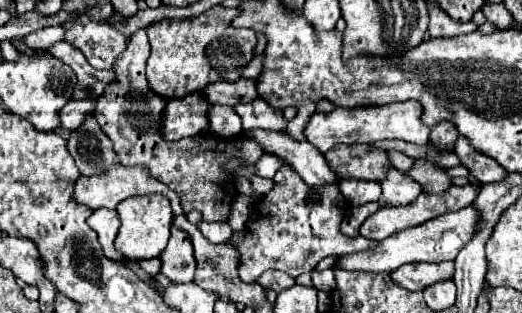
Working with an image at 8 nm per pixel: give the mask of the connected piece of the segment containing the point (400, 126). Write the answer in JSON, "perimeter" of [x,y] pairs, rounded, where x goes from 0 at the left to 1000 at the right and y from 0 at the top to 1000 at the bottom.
{"perimeter":[[[749,326],[745,339],[680,339],[642,345],[630,364],[603,358],[584,409],[588,447],[615,486],[634,479],[642,460],[707,460],[730,447],[780,447],[810,466],[822,447],[822,409],[807,403],[807,339],[799,326]]]}

